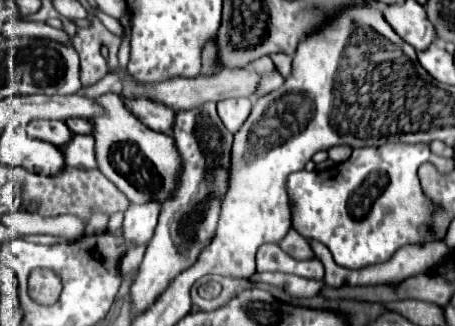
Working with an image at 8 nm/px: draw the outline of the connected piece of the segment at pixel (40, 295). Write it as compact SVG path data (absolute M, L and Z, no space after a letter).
M37 270L29 276L29 296L39 304L55 304L61 292L61 280L51 270Z

